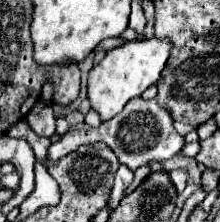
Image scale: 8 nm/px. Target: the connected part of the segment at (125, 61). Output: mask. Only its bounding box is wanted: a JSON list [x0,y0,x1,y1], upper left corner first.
[88,40,172,120]

